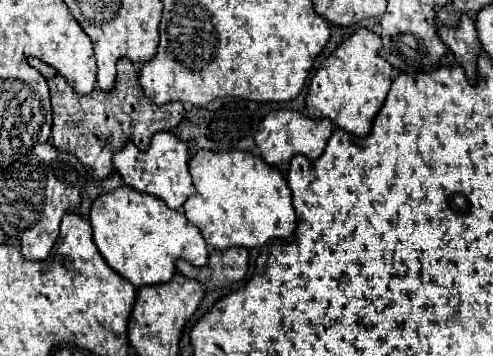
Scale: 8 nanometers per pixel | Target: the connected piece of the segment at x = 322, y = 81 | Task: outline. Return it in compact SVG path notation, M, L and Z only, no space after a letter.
M368 28L356 30L344 40L316 70L306 94L306 110L310 118L330 118L336 126L354 136L366 136L372 120L382 108L392 82L392 66L378 56L380 36Z

